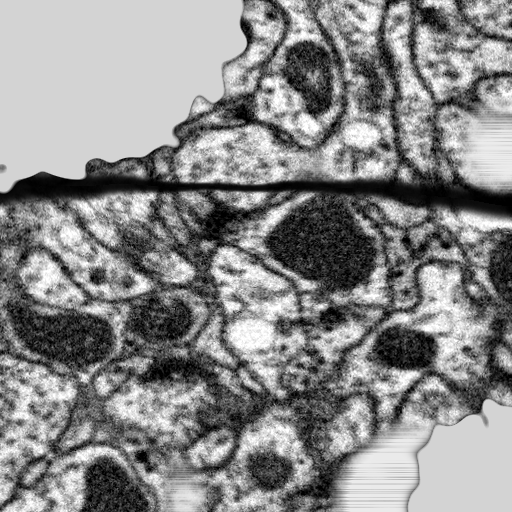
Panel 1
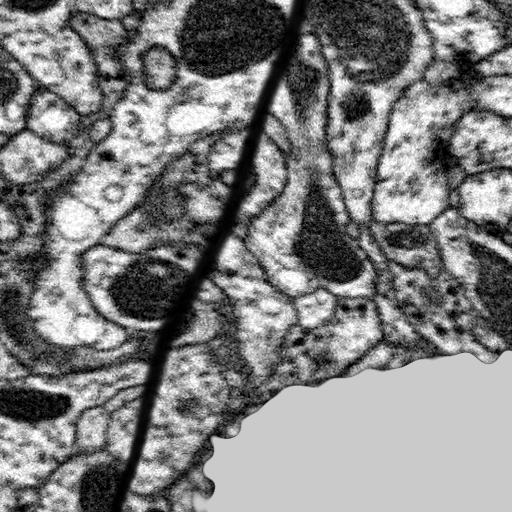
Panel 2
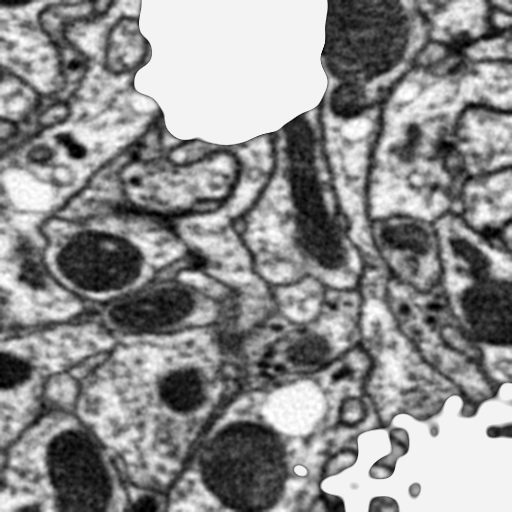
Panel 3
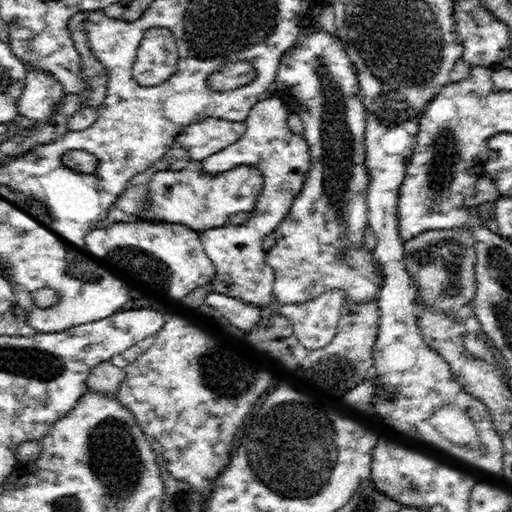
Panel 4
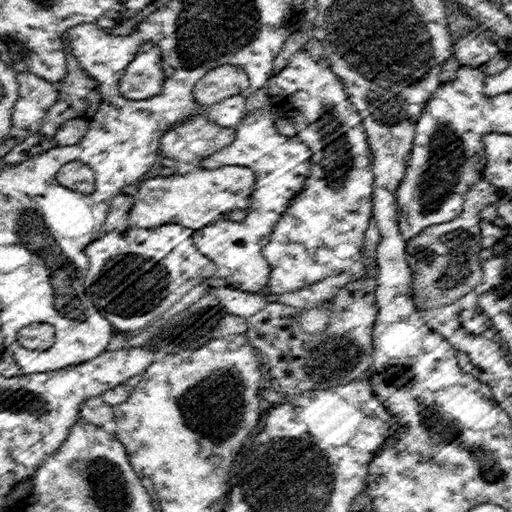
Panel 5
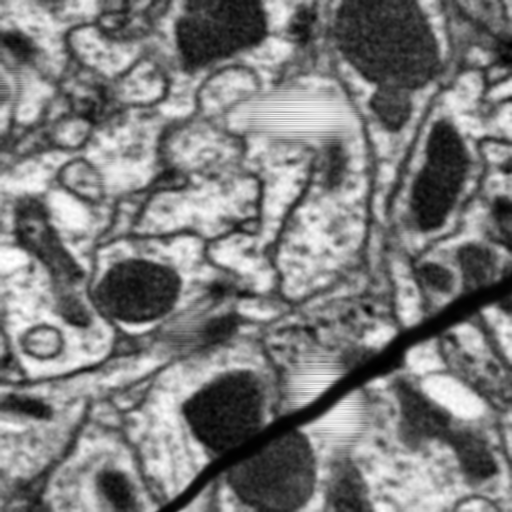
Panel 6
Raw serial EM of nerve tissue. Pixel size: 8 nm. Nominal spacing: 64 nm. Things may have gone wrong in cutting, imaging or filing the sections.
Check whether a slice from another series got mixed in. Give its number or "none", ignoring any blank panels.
none

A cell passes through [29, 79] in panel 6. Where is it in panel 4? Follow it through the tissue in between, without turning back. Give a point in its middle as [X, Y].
[43, 93]

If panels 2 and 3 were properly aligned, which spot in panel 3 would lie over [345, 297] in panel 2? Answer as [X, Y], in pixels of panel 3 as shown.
[333, 292]

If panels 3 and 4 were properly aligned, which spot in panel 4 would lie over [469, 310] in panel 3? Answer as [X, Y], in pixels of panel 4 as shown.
[498, 321]

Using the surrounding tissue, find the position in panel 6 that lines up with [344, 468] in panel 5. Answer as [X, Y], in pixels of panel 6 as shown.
[324, 454]

